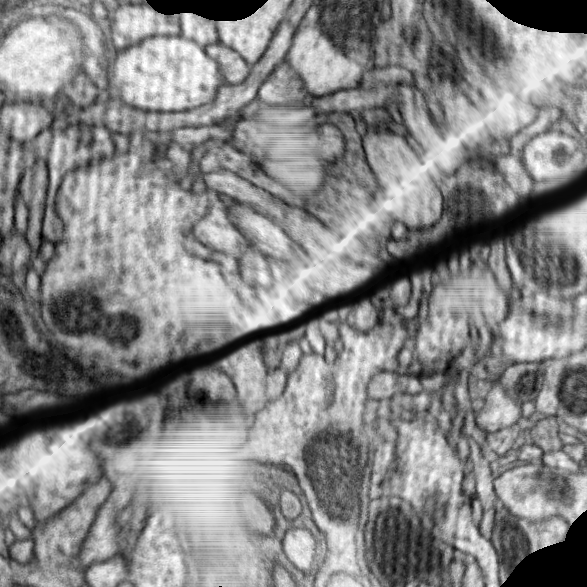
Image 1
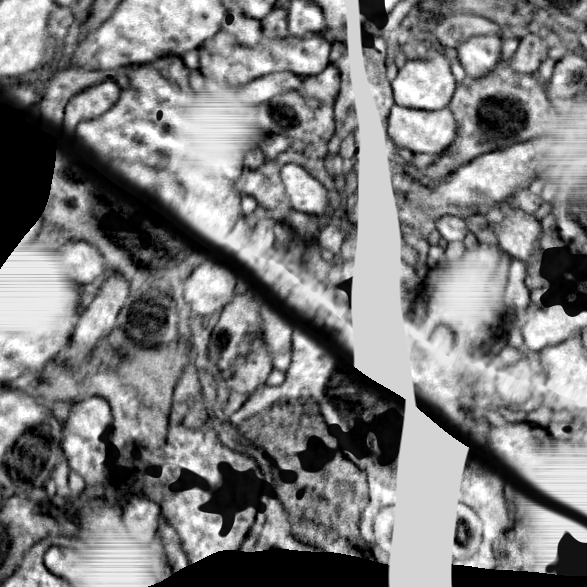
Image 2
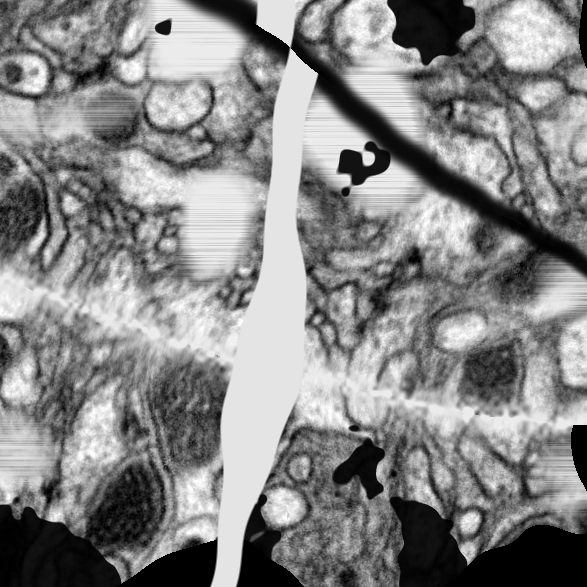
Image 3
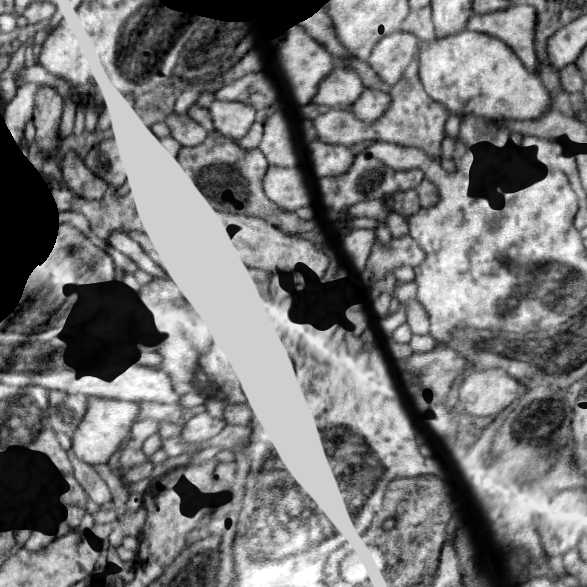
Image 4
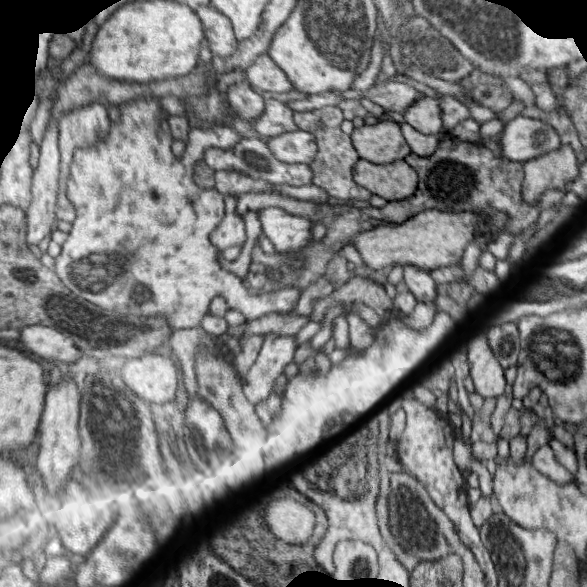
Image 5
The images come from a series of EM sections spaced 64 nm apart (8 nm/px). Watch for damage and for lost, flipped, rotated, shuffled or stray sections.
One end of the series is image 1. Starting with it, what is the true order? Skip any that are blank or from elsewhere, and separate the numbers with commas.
1, 3, 5, 4, 2

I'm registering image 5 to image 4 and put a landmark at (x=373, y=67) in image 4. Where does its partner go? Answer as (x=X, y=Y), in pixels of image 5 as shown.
(x=234, y=49)

